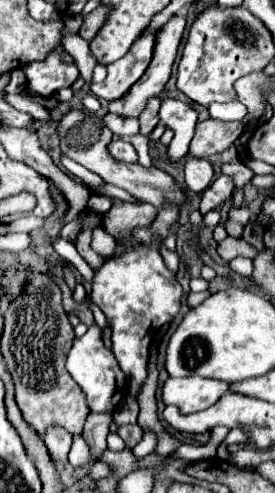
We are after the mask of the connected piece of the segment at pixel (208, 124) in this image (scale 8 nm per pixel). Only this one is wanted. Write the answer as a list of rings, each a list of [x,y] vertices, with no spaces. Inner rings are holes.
[[[205,119],[197,123],[191,143],[191,155],[199,159],[213,157],[231,147],[245,129],[245,119],[239,123],[223,123],[217,119]]]

